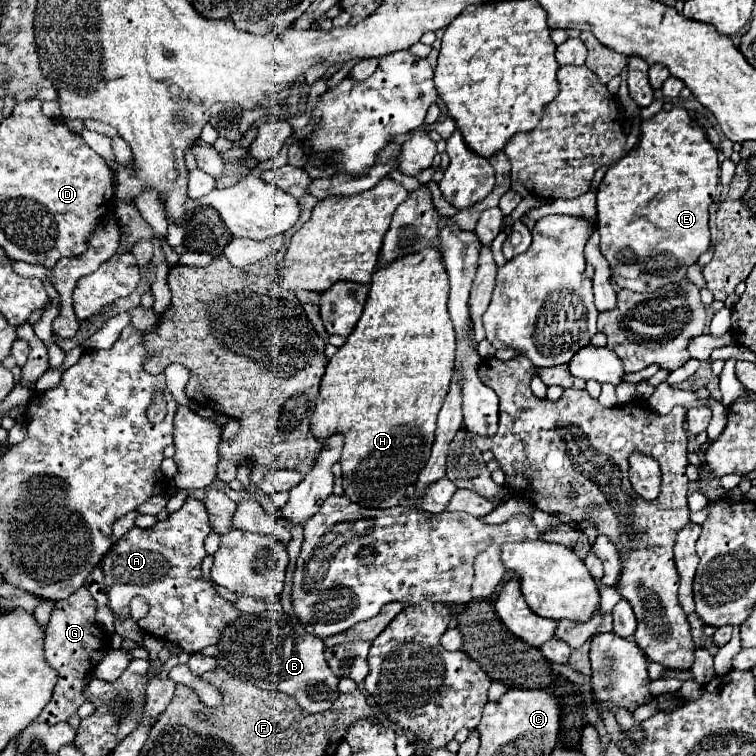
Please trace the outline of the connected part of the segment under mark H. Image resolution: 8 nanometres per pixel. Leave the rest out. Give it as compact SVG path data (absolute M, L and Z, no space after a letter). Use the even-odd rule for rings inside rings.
M429 248L429 250L421 250L409 256L401 256L389 264L379 266L373 272L373 280L371 280L371 288L369 288L369 296L367 296L367 304L363 308L363 314L357 322L357 326L353 328L353 332L347 336L347 342L337 350L337 354L327 362L325 374L321 378L321 388L319 388L319 398L317 398L317 408L313 412L311 418L311 432L315 438L319 438L319 442L325 440L327 434L333 432L341 432L345 436L345 448L341 454L341 468L343 468L343 488L345 488L345 496L349 500L353 500L359 506L365 508L391 508L397 506L399 500L405 496L407 486L417 482L417 474L421 472L421 468L427 464L429 460L429 452L431 452L431 444L435 440L435 422L437 422L437 412L441 410L441 404L449 392L449 384L453 378L453 358L455 358L455 332L453 332L453 324L449 320L447 314L447 294L449 294L449 278L445 272L445 264L441 258L441 252L437 248Z

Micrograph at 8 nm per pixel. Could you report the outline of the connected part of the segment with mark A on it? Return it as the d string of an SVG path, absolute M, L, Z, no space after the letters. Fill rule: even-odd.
M189 496L177 512L169 514L153 528L139 530L133 526L123 534L101 562L105 576L103 584L113 616L127 620L131 616L131 598L143 596L149 604L149 612L139 620L139 628L147 634L165 642L175 642L187 654L215 644L221 636L221 628L241 616L241 612L221 598L201 574L201 562L207 556L203 542L209 532L205 506L201 500Z

